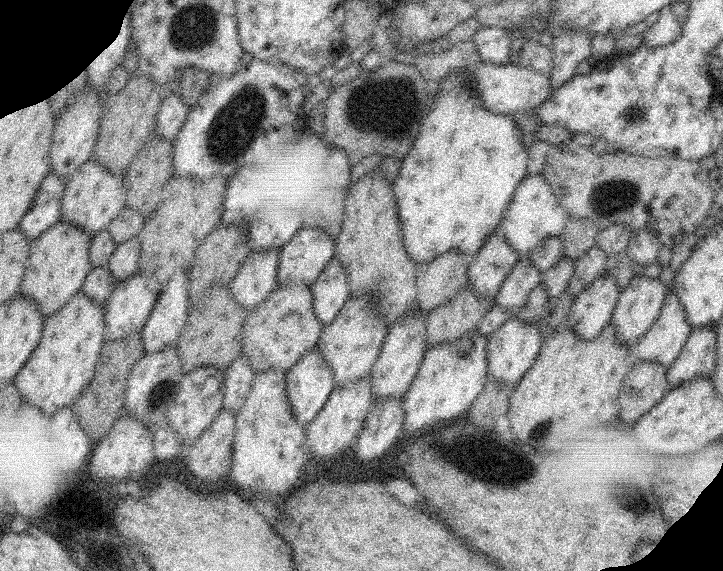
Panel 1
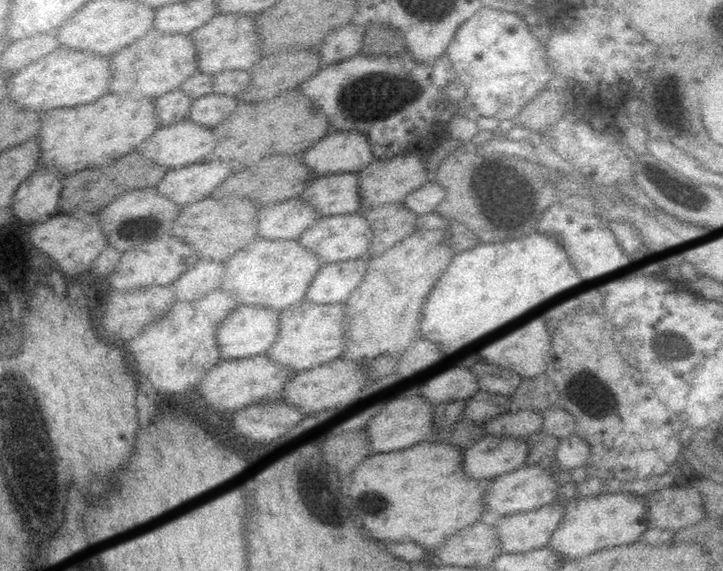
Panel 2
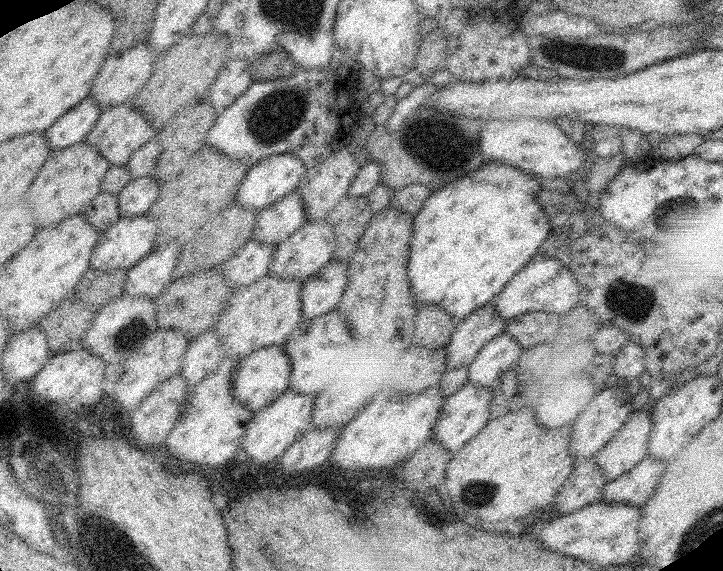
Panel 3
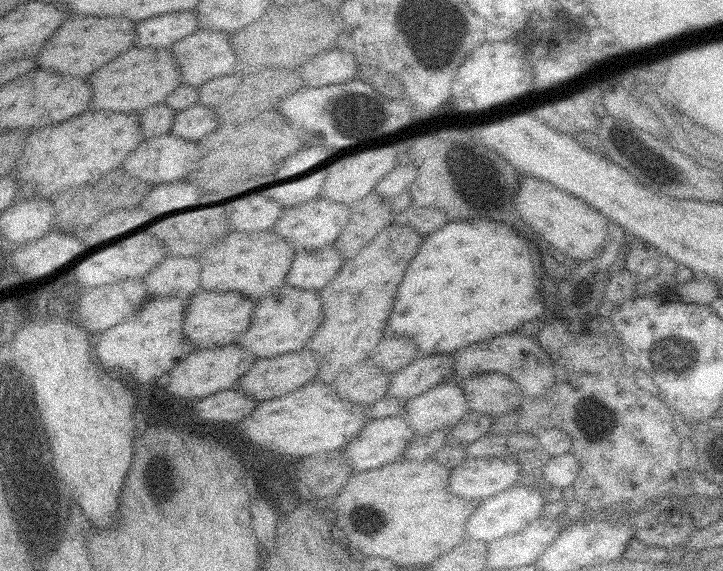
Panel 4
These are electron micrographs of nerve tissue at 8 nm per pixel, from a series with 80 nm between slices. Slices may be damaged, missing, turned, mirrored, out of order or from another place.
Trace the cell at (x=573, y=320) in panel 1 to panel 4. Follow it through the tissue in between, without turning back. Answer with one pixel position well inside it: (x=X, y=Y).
(x=477, y=479)

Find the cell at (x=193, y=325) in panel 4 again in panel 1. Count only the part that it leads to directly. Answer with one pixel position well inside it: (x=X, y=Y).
(x=309, y=384)

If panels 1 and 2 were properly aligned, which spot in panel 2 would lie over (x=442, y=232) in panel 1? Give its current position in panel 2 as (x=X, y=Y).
(x=464, y=322)

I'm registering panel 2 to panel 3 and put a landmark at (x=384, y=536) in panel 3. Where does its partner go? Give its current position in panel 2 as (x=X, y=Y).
(x=265, y=503)

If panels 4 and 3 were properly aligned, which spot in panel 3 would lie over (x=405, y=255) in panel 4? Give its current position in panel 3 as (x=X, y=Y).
(x=397, y=248)

